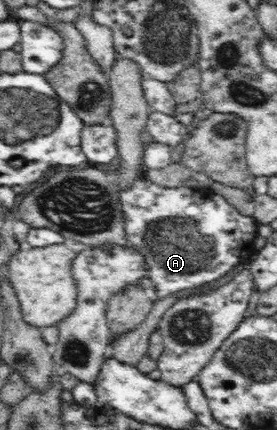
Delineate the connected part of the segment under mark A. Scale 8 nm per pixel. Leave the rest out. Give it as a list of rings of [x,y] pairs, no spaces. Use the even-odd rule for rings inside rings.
[[[141,177],[118,196],[128,242],[145,257],[148,278],[155,285],[153,301],[185,288],[213,283],[250,256],[258,255],[254,247],[259,235],[258,220],[241,214],[209,188],[165,188]]]

